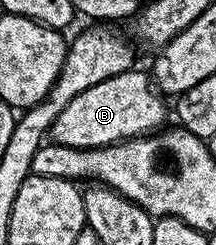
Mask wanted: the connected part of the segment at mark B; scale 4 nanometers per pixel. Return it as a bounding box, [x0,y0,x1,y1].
[51,68,165,148]

